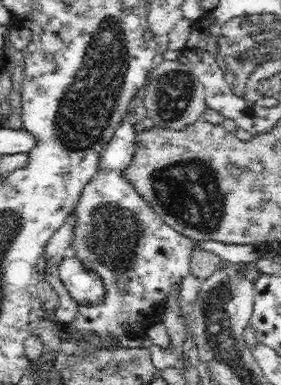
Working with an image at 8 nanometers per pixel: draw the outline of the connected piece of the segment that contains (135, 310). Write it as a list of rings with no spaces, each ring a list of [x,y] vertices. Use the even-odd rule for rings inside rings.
[[[132,100],[130,112],[118,125],[110,142],[105,144],[98,170],[84,186],[73,209],[76,222],[70,249],[75,254],[74,258],[80,258],[86,269],[98,273],[105,285],[106,297],[102,304],[96,306],[78,304],[79,311],[73,322],[62,326],[65,333],[74,335],[72,340],[63,341],[70,360],[88,354],[94,348],[118,348],[121,344],[117,342],[122,335],[143,336],[147,328],[162,322],[164,301],[190,273],[191,259],[197,245],[234,265],[246,266],[262,258],[254,245],[196,242],[183,236],[167,226],[149,203],[136,192],[134,185],[124,177],[124,170],[134,156],[134,103]],[[90,333],[96,333],[100,340],[87,340],[86,336]]]

